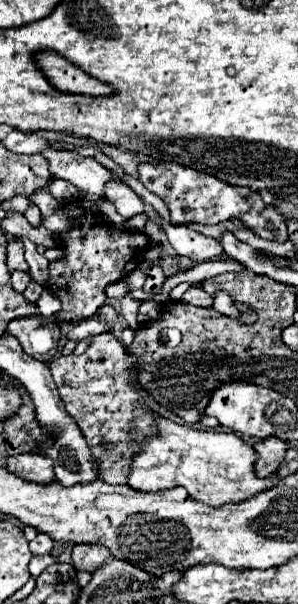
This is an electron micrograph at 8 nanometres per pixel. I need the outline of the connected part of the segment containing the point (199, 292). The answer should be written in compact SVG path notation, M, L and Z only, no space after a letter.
M187 289L185 291L185 303L197 305L197 307L211 307L213 305L213 295L205 293L203 289Z

